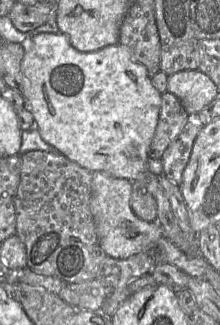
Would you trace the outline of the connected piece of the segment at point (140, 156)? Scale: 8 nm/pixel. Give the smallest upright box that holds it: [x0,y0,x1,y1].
[21,33,202,257]

